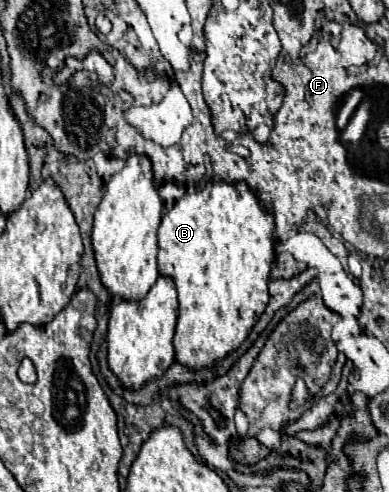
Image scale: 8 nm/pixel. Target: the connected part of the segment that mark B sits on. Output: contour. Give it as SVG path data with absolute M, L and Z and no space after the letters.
M208 182L198 192L186 192L162 218L158 230L158 270L170 274L178 290L178 326L174 336L176 362L188 368L210 366L234 352L248 336L268 304L268 278L274 262L274 214L246 182Z

